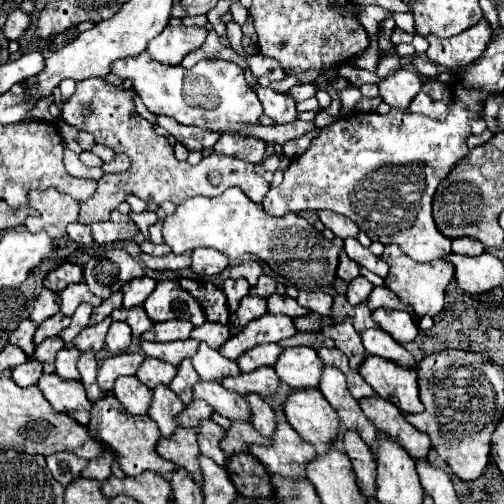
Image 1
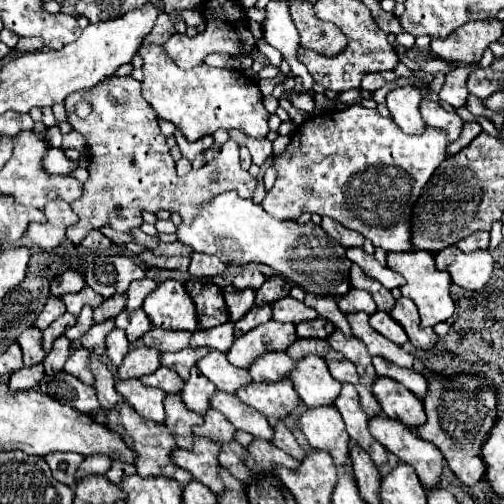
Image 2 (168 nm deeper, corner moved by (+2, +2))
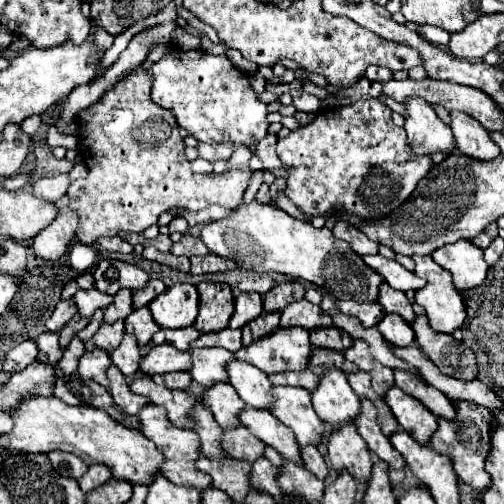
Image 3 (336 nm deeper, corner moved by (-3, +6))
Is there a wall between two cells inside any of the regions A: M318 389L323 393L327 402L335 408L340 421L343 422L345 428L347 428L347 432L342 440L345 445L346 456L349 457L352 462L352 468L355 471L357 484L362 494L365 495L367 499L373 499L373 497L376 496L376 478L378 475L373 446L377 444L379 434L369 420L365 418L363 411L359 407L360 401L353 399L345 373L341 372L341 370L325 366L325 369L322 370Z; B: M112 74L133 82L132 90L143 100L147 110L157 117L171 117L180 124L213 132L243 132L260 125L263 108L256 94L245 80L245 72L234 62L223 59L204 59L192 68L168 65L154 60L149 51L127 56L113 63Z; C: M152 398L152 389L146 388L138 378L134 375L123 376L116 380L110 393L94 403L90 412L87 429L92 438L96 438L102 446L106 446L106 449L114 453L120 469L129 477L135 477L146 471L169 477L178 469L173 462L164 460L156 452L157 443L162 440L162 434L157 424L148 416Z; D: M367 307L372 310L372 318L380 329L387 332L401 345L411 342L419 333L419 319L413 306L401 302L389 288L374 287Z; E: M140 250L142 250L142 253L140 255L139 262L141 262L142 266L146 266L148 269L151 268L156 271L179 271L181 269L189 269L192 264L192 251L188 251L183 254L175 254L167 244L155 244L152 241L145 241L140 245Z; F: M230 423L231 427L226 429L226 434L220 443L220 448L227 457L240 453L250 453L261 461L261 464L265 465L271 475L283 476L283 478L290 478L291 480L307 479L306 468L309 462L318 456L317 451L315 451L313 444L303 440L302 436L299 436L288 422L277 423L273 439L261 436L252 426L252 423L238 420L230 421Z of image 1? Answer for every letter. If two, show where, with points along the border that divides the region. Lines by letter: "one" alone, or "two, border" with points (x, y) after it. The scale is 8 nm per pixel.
A: two, border (347, 431), (354, 431), (372, 448)
B: one
C: two, border (111, 391), (127, 411), (133, 414), (147, 415)
D: two, border (372, 311), (378, 307), (390, 310), (402, 309), (417, 323)
E: two, border (171, 252), (158, 256), (142, 253)
F: two, border (272, 439), (268, 446), (252, 443), (248, 447), (249, 452)

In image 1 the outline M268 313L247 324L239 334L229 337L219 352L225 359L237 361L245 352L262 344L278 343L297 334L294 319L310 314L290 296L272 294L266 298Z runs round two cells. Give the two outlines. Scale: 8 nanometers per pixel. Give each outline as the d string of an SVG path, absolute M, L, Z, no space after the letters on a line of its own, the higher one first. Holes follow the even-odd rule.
M272 294L272 296L267 297L266 300L268 314L285 315L291 317L291 319L310 314L310 310L302 308L302 306L297 303L297 300L290 298L290 296Z
M264 314L247 324L239 334L229 337L219 352L225 359L237 361L245 352L262 344L278 343L297 334L294 319L285 315Z

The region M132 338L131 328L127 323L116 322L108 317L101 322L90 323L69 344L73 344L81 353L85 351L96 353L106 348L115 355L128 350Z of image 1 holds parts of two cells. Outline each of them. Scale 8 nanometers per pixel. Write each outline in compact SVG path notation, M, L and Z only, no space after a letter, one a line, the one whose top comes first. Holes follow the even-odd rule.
M111 317L104 318L101 322L90 323L87 328L83 329L80 334L75 337L69 344L73 344L81 353L90 351L99 352L105 348L105 337L114 322Z
M114 321L109 327L109 331L105 337L105 348L110 351L112 355L122 354L128 350L132 341L132 331L127 323Z

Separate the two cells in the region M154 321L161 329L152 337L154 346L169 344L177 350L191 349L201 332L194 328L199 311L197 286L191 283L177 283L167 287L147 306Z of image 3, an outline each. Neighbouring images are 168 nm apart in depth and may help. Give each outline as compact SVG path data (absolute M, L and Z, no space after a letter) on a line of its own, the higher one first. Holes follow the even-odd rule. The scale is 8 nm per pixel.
M177 283L167 287L147 308L161 328L190 327L196 321L199 311L197 286L191 283Z
M194 325L187 328L166 329L161 328L152 337L152 344L154 346L161 346L161 344L169 344L175 346L177 350L191 349L192 342L194 342L201 332L194 328Z

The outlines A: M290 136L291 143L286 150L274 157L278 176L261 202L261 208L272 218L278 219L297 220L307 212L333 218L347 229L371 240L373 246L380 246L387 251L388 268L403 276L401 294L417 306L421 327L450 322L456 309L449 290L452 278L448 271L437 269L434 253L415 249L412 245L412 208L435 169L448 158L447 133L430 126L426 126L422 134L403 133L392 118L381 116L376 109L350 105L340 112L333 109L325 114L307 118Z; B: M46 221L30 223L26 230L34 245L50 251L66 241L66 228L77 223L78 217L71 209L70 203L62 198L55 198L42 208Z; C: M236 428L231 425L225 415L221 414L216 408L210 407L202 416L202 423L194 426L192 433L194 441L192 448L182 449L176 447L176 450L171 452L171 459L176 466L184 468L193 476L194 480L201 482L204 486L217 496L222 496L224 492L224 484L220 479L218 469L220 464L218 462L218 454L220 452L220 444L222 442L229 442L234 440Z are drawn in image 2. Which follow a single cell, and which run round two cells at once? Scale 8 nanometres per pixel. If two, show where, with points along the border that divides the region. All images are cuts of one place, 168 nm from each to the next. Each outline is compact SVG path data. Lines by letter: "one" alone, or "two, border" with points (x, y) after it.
A: two, border (416, 251), (391, 250), (387, 252)
B: one
C: two, border (194, 436), (206, 436), (219, 444)

